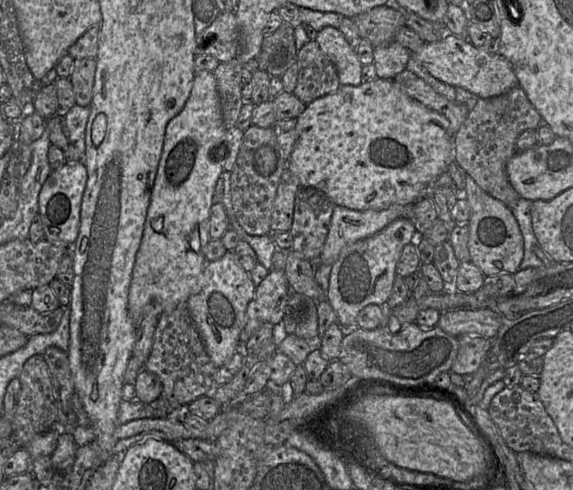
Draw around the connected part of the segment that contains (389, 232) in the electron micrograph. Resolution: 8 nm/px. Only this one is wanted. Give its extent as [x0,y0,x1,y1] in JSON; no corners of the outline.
[325,218,418,331]

